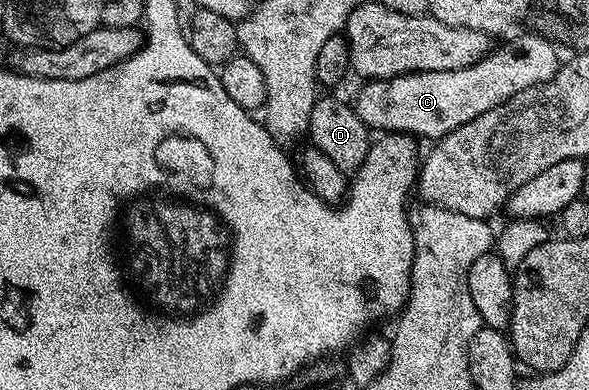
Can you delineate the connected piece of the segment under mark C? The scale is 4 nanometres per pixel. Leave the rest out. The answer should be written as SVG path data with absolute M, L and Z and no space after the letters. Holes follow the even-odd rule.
M545 34L517 35L510 37L515 39L507 38L507 43L499 51L497 48L492 57L476 61L471 67L455 71L412 71L395 79L363 82L352 98L354 111L360 121L378 133L412 135L429 141L442 139L470 119L480 117L480 113L488 113L488 109L499 103L499 96L509 97L528 85L547 83L558 71L560 58ZM494 87L499 96L494 96Z

